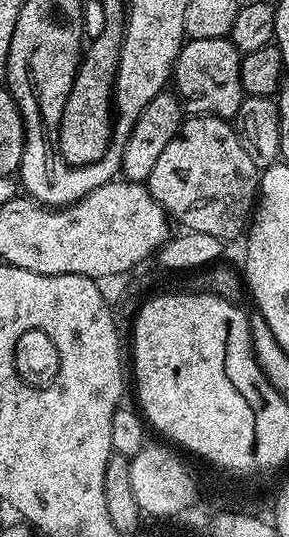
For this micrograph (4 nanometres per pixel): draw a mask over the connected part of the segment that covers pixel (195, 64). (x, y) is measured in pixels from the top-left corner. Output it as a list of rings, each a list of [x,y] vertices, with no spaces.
[[[228,37],[219,39],[186,40],[173,64],[172,88],[181,99],[184,112],[189,115],[236,118],[241,102],[247,94],[241,86],[241,58],[243,54]]]

